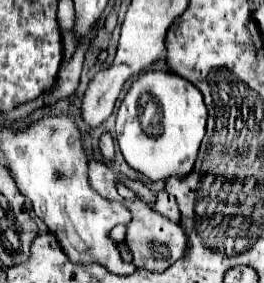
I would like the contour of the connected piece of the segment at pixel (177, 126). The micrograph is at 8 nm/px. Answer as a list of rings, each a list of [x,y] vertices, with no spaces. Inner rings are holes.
[[[143,71],[129,87],[125,99],[121,101],[119,113],[117,113],[117,143],[119,149],[127,161],[129,167],[143,173],[151,181],[165,181],[167,177],[185,177],[195,165],[197,151],[201,145],[201,139],[205,135],[207,125],[207,109],[203,103],[201,91],[185,81],[183,77],[169,73],[169,71]],[[141,123],[161,123],[161,135],[153,137],[143,131]]]

